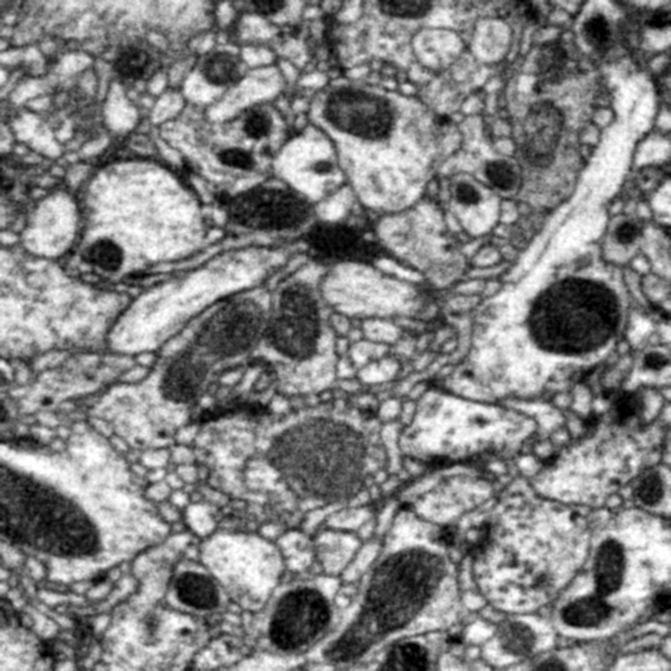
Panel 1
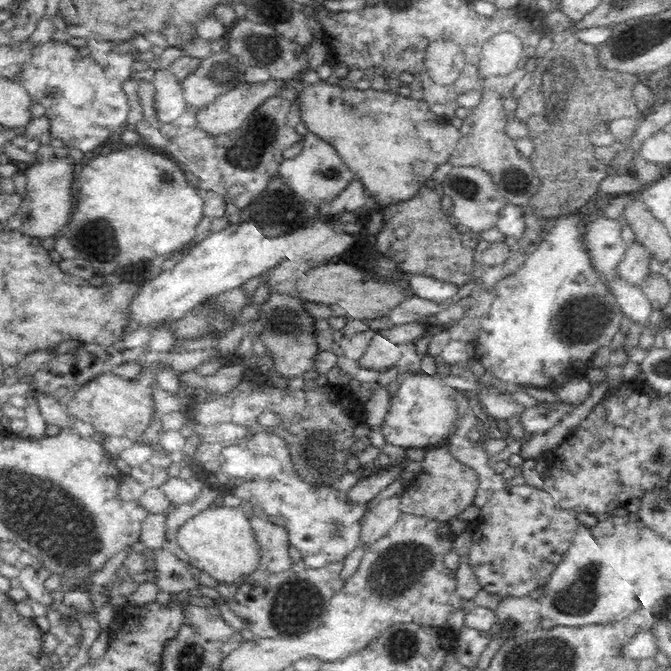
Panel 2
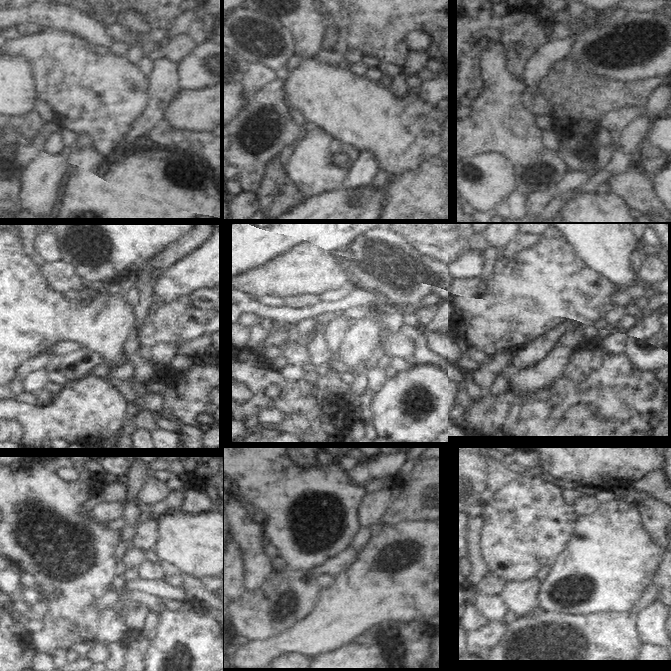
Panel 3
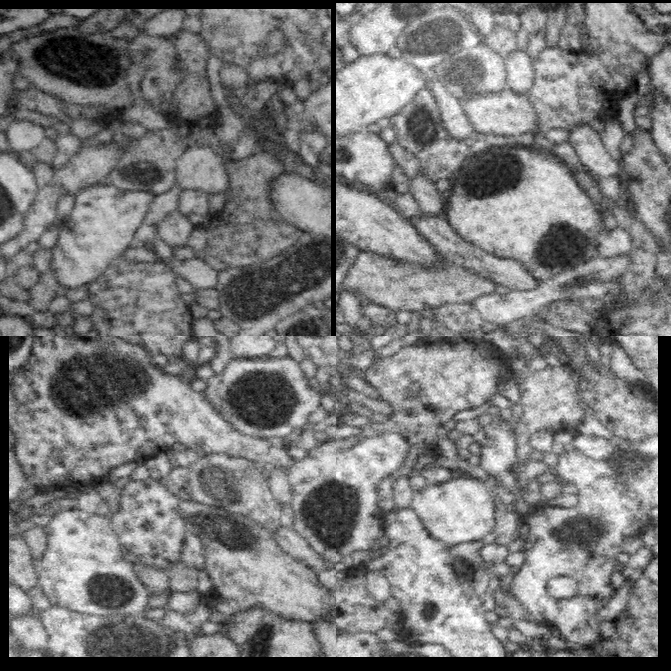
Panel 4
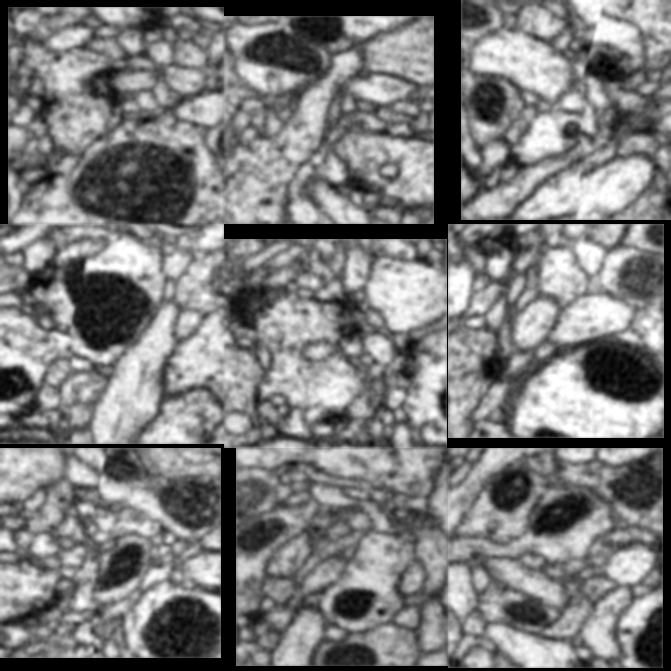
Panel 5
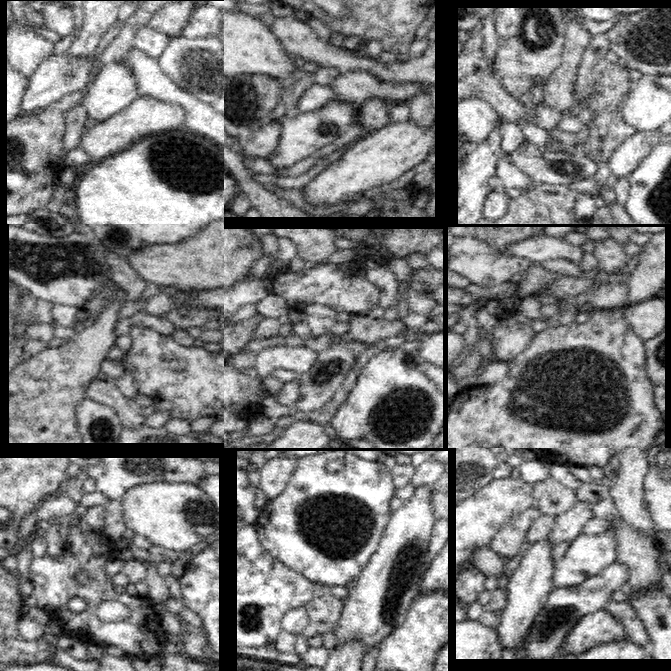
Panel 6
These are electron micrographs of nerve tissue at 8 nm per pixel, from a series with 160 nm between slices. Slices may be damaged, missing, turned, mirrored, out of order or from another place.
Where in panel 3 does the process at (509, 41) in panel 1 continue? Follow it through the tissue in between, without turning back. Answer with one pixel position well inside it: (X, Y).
(496, 122)

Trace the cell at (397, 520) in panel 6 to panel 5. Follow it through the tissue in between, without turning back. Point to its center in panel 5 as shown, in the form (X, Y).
(134, 391)

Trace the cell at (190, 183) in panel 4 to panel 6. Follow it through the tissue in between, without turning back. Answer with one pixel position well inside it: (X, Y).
(475, 120)

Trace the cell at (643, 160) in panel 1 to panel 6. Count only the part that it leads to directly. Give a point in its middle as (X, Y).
(646, 106)

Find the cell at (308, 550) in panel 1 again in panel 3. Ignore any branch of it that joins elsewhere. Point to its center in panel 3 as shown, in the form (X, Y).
(248, 535)

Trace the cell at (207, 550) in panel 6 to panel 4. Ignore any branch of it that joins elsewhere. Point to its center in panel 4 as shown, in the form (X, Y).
(437, 606)

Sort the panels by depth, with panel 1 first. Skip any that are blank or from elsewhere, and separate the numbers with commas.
1, 2, 3, 4, 5, 6

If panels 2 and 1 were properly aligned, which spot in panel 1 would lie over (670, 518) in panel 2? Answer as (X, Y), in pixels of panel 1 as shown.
(662, 510)

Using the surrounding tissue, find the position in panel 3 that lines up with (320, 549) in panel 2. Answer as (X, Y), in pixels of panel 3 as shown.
(305, 549)

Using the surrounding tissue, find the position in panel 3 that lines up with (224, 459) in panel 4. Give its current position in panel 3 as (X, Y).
(431, 465)

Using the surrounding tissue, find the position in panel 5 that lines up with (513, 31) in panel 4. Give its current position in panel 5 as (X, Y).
(597, 232)

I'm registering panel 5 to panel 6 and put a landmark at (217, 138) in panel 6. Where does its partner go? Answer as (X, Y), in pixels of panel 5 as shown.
(652, 341)

